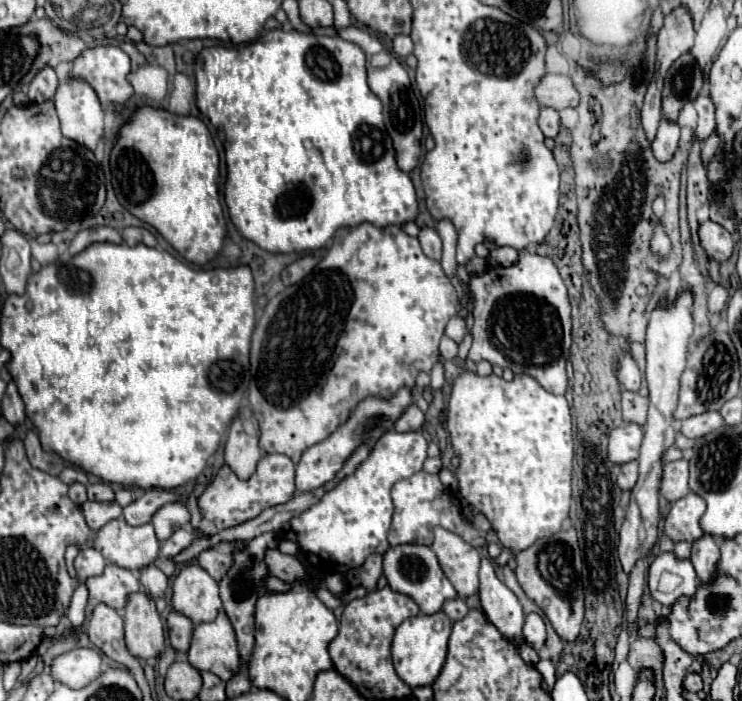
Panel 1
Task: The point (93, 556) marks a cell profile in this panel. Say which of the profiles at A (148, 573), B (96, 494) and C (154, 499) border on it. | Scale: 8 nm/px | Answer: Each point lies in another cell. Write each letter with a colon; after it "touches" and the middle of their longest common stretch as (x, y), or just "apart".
A: apart
B: apart
C: apart

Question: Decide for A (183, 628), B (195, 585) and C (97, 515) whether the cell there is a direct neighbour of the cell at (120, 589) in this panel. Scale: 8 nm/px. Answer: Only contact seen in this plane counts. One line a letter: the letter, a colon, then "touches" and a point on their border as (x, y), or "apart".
A: apart
B: apart
C: apart

